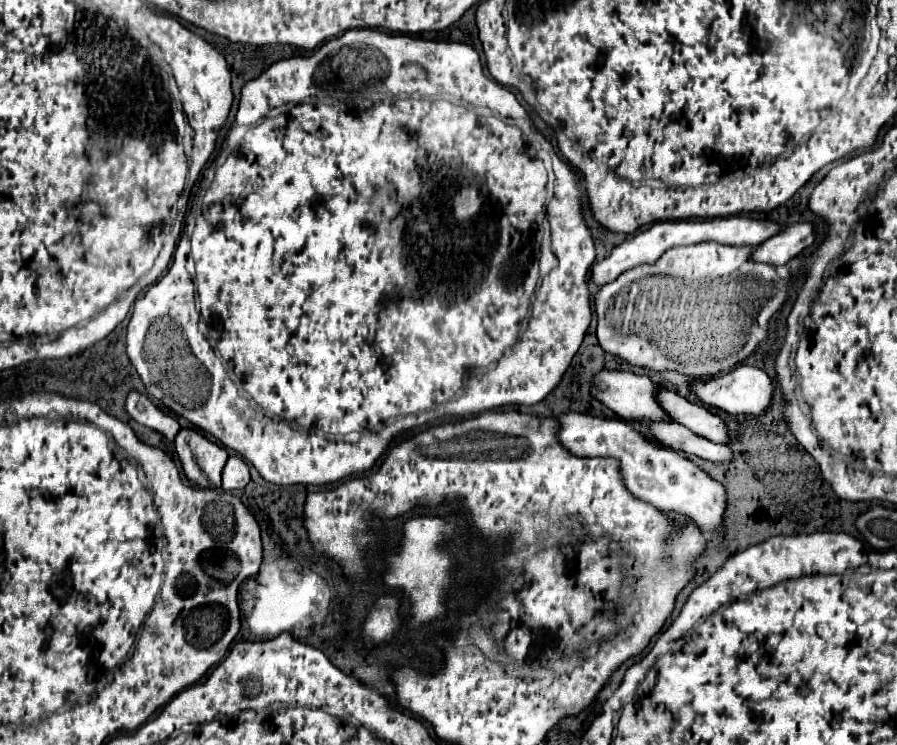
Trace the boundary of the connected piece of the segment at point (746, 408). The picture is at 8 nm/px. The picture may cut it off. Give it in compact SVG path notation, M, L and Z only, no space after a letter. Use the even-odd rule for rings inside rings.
M738 364L732 372L720 374L710 380L694 380L692 390L708 406L720 408L728 414L746 414L746 416L762 416L770 408L774 394L772 378L764 370L746 364Z

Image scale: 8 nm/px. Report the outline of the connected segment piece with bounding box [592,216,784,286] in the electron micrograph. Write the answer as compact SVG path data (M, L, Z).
M728 216L728 218L714 218L714 220L680 220L680 222L654 222L650 228L634 234L630 240L618 244L610 256L606 256L602 262L598 262L592 268L592 282L598 286L604 286L628 268L640 266L640 264L654 264L664 250L672 246L686 246L686 244L696 244L696 242L706 242L706 240L716 240L720 244L728 246L758 246L766 242L768 238L776 236L782 232L784 226L772 220L752 220L752 218L740 218L740 216Z

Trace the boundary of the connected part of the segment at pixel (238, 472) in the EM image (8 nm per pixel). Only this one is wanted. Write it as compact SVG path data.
M230 456L228 464L224 466L224 476L222 476L222 488L226 492L230 490L238 490L238 488L246 488L246 484L250 482L250 472L246 462L240 456Z

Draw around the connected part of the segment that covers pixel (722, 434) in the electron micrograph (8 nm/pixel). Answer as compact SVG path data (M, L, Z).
M662 388L660 390L660 404L666 408L668 416L672 416L682 426L690 428L692 432L720 444L728 444L728 426L722 422L720 416L712 414L708 408L698 406L682 398L680 394Z

